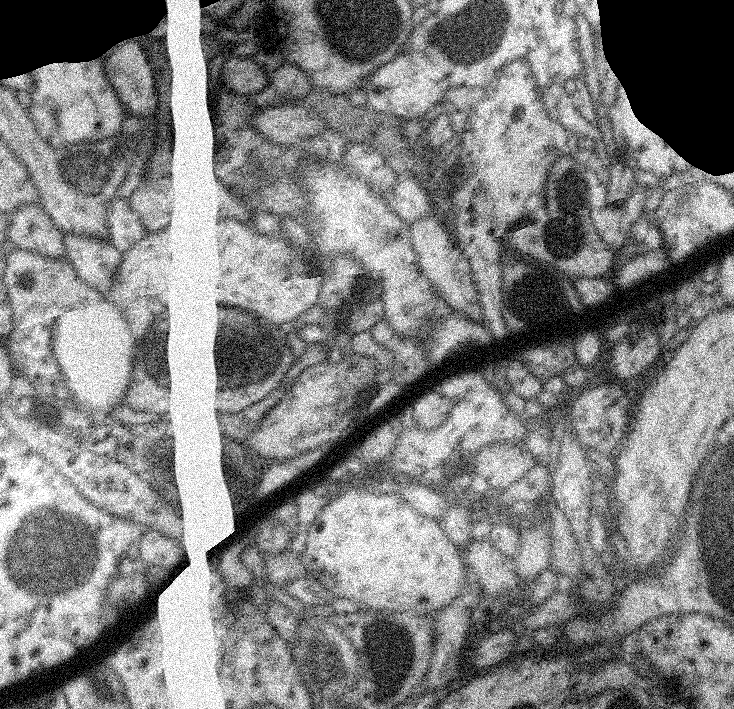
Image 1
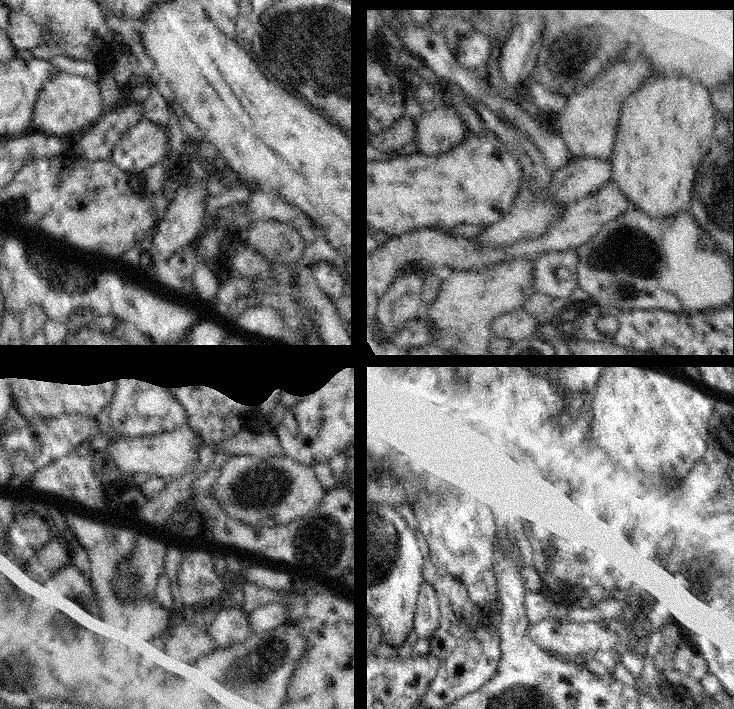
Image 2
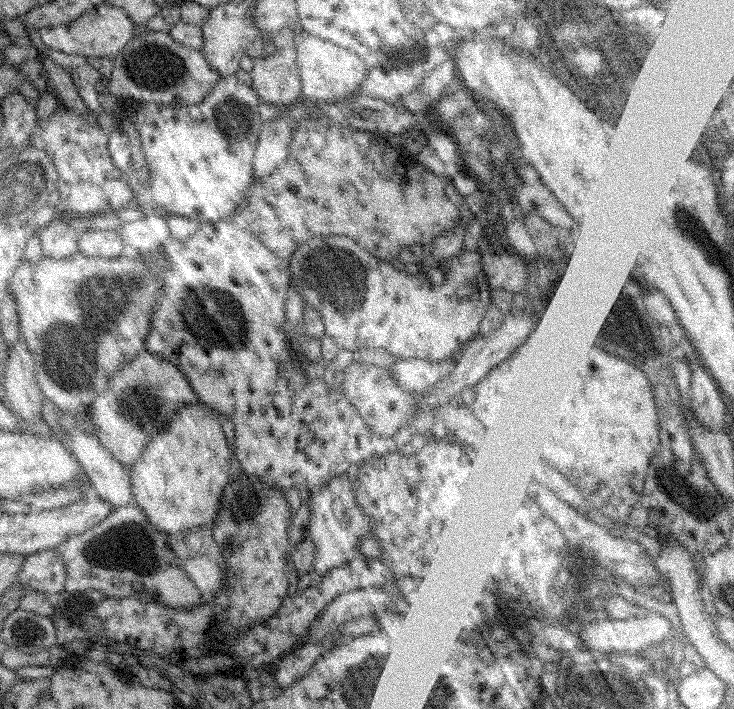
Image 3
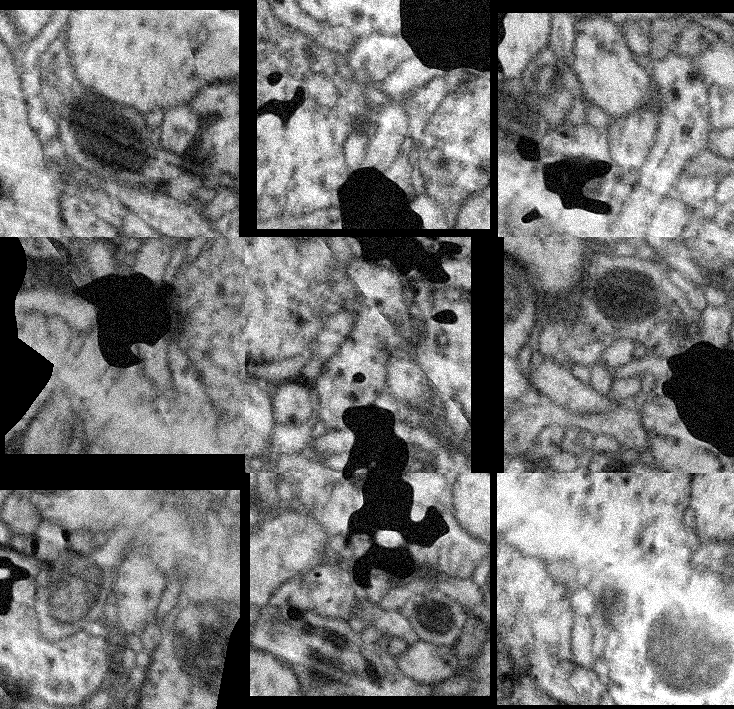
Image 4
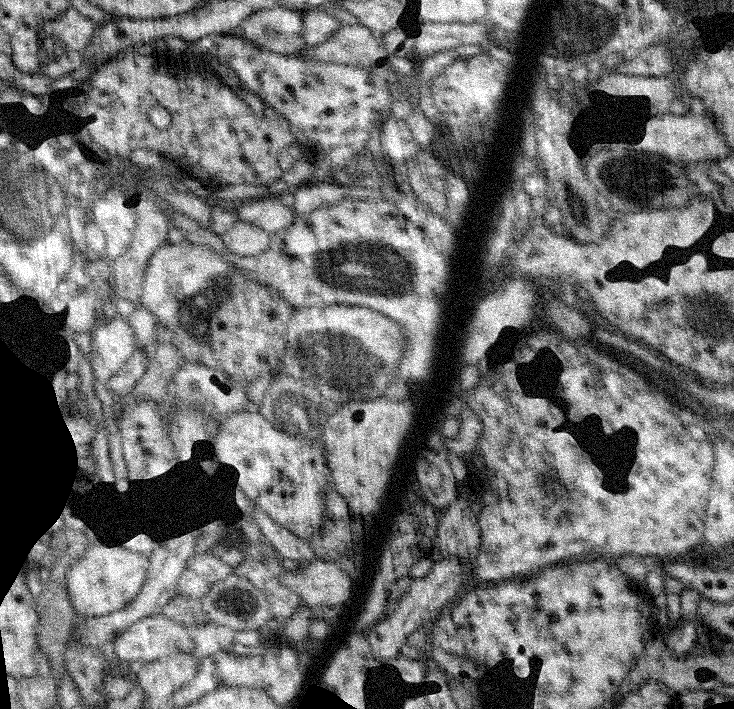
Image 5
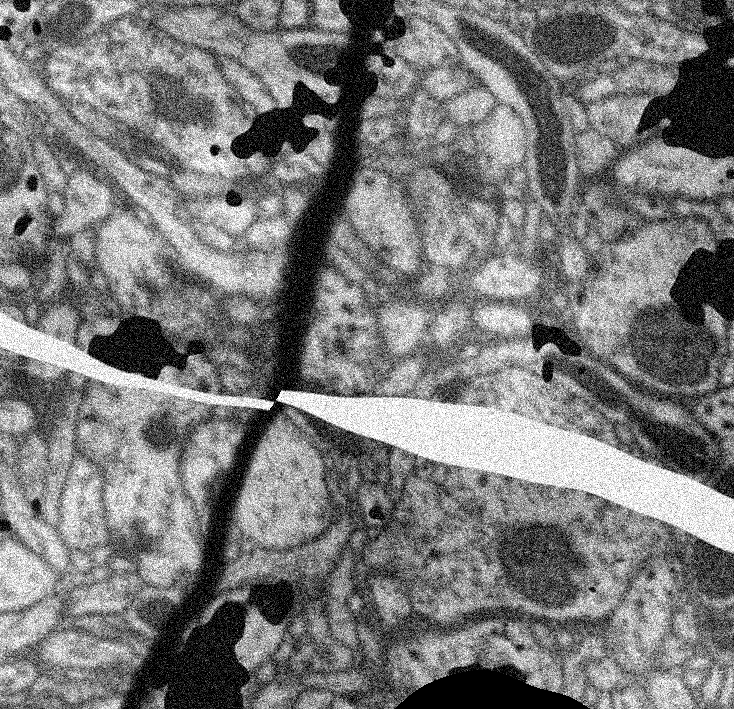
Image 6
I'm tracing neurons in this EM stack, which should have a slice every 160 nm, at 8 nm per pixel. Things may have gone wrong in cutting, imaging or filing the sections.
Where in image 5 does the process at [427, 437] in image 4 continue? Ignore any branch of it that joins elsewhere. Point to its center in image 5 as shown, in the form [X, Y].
[277, 30]

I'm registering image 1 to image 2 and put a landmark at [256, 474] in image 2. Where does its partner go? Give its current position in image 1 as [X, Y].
[573, 170]

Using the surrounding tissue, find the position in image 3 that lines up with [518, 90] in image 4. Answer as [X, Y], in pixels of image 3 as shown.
[153, 444]

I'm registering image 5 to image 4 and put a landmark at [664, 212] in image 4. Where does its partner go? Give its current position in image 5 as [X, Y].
[122, 336]

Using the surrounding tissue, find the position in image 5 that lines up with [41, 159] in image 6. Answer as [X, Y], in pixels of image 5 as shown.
[76, 208]

